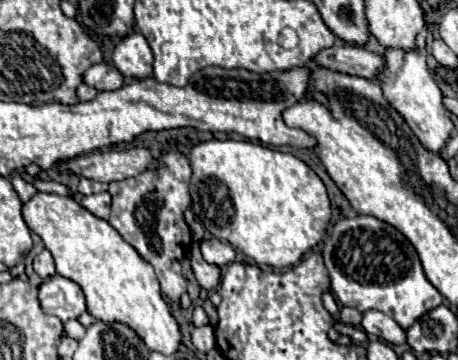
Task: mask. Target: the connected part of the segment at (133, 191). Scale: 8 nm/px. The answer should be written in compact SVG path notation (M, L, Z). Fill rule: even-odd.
M168 152L158 158L160 166L142 172L136 178L126 178L120 182L110 182L112 196L112 216L110 224L122 234L122 238L136 248L136 252L152 264L162 294L172 302L180 302L180 296L186 292L186 280L182 276L180 260L184 258L184 250L192 242L192 234L188 224L184 222L184 212L190 208L190 176L192 168L184 154Z

